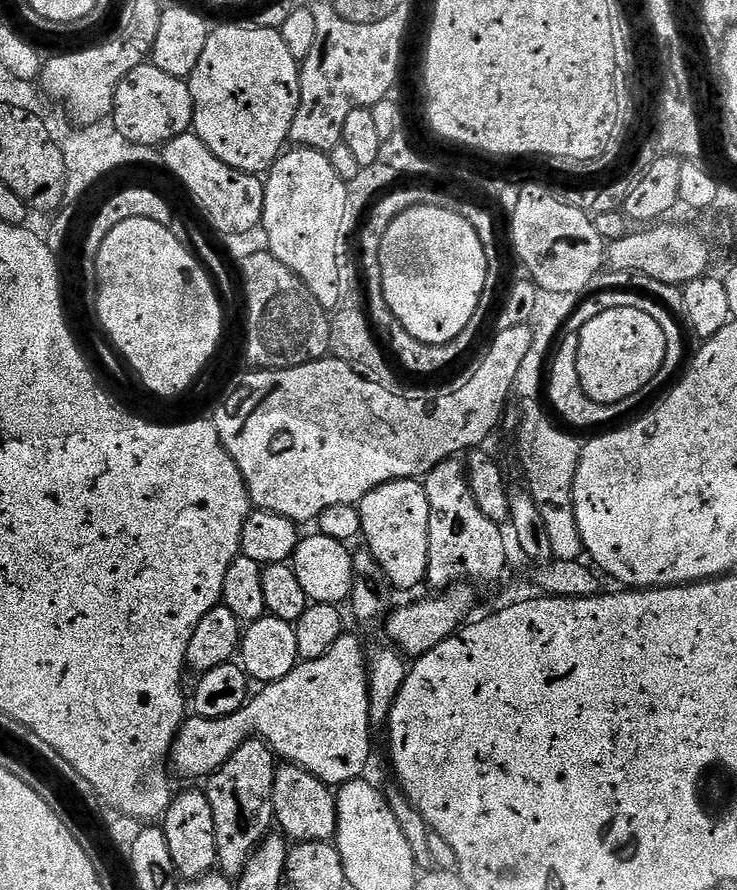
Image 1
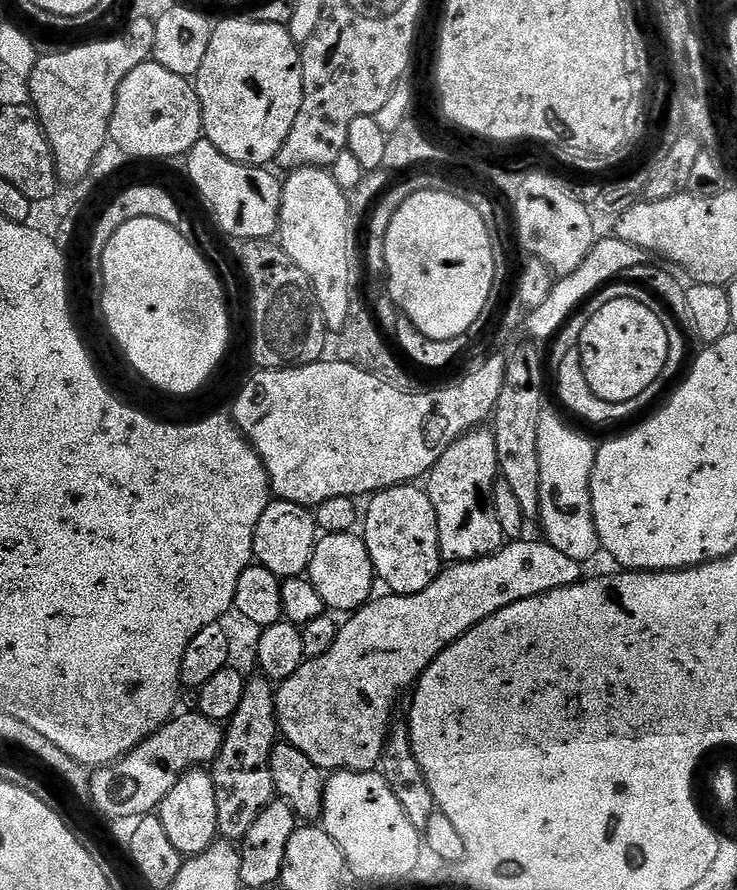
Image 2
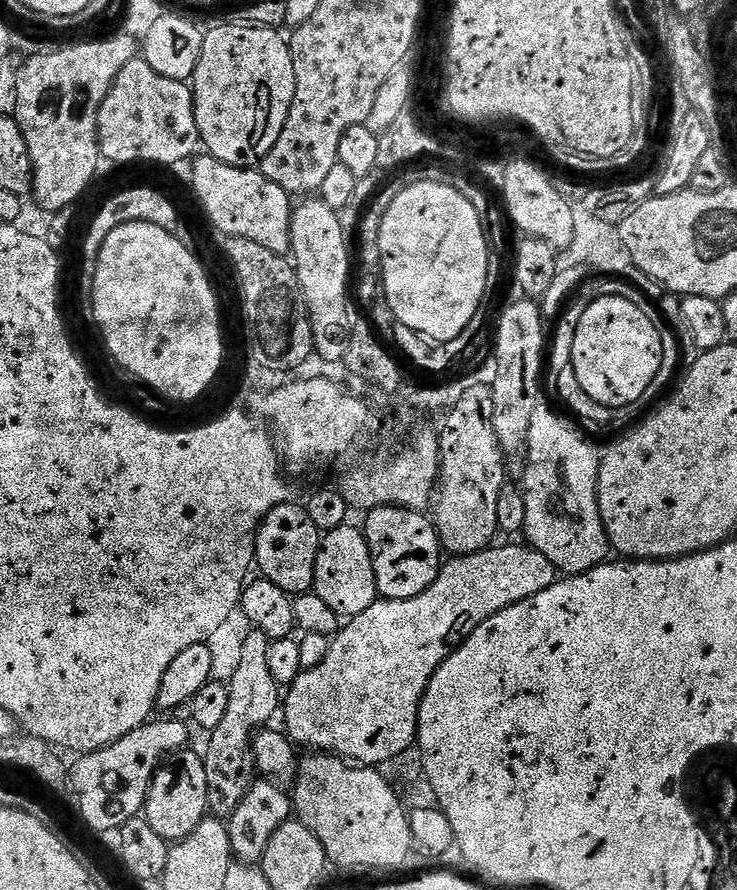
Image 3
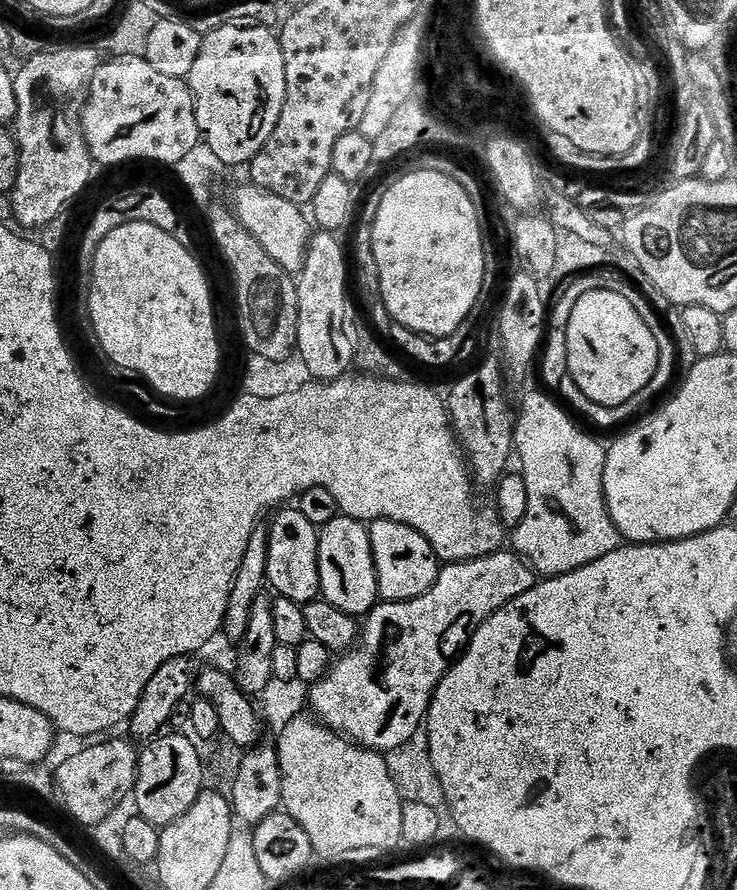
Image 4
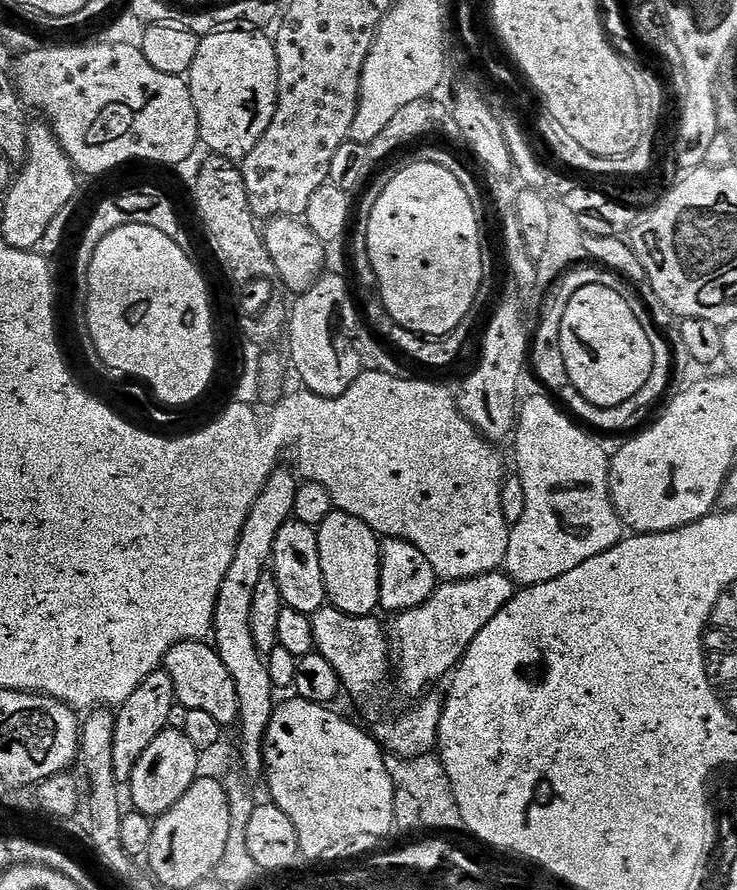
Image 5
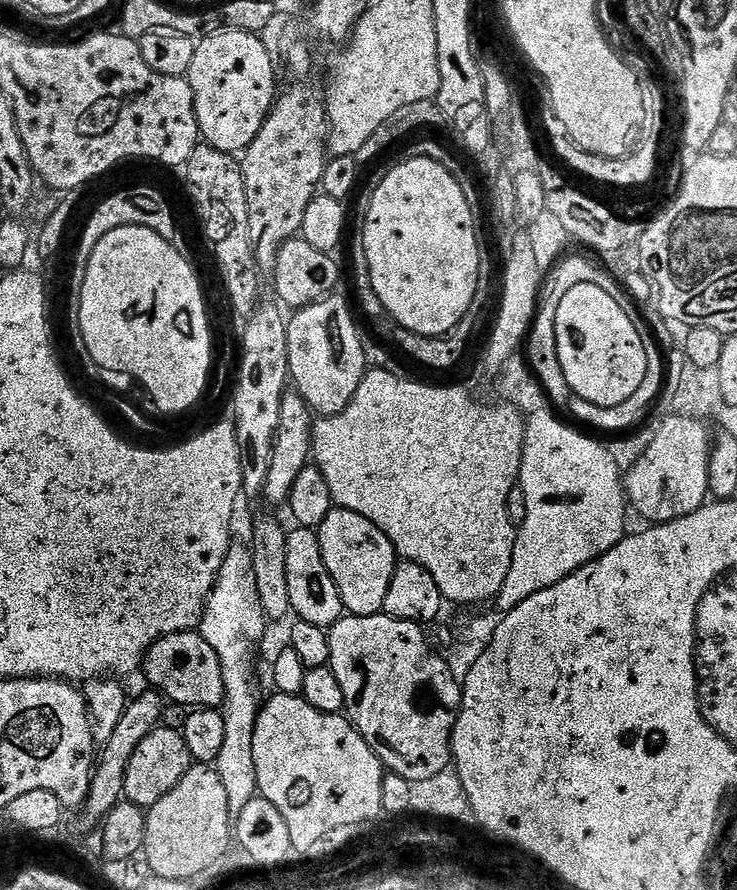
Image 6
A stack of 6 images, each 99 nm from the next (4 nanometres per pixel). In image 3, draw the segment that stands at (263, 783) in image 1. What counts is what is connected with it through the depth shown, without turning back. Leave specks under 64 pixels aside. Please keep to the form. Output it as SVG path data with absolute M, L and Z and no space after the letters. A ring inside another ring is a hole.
M255 630L249 631L249 636L240 644L240 653L236 656L236 669L232 672L232 678L228 680L230 690L229 709L222 718L221 725L209 733L208 752L203 753L204 765L206 766L206 786L209 811L218 818L231 816L246 790L258 778L255 756L252 753L252 739L258 729L265 727L271 717L277 715L282 704L281 685L274 682L274 674L270 670L270 646L272 641L266 638L266 634Z

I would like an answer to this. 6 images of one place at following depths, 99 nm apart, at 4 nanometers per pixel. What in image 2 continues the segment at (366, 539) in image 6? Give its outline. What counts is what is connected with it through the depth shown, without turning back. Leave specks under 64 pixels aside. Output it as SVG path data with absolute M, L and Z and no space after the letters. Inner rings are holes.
M345 534L342 536L326 536L321 535L316 541L316 548L312 551L312 561L308 563L306 573L307 579L311 581L314 590L321 596L325 609L336 612L344 612L343 614L351 614L357 608L364 607L368 603L372 592L372 580L374 584L374 573L372 571L372 559L366 550L363 539L357 538L355 535Z

